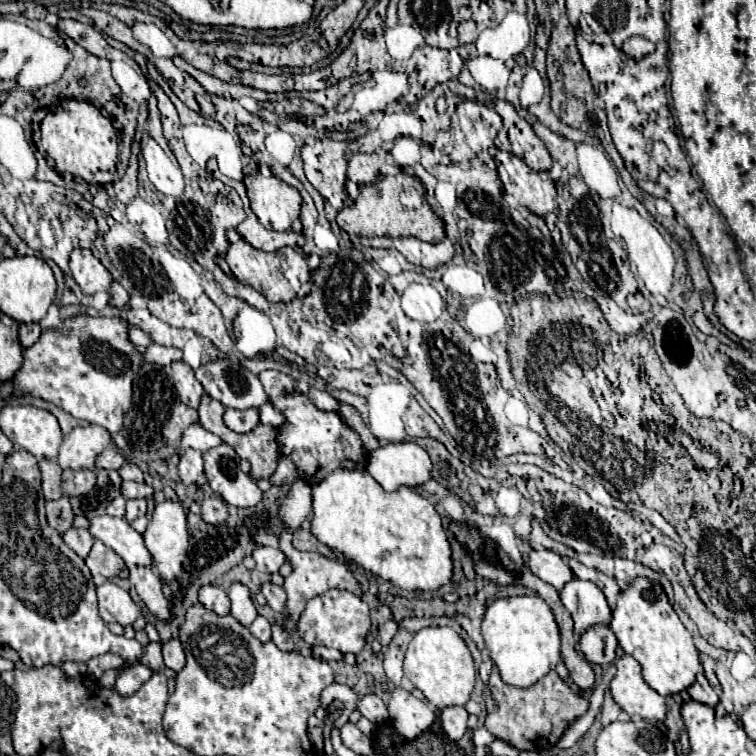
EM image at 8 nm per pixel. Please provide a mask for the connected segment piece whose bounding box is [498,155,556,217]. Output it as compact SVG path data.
M510 155L504 161L498 161L498 175L504 185L504 191L510 193L522 207L544 217L554 211L556 189L550 179L542 179L538 171L530 169L520 157Z

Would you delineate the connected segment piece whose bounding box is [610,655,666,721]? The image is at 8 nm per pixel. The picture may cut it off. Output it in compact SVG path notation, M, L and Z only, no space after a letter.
M622 655L616 661L616 675L610 681L610 691L614 701L626 713L636 713L646 721L664 721L666 703L664 697L650 689L640 673L640 663L630 655Z

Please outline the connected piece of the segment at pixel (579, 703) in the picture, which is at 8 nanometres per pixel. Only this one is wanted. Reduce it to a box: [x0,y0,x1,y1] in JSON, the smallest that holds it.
[486,667,588,751]

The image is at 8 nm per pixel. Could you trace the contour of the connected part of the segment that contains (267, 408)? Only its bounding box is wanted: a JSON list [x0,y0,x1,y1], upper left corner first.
[260,403,286,427]

